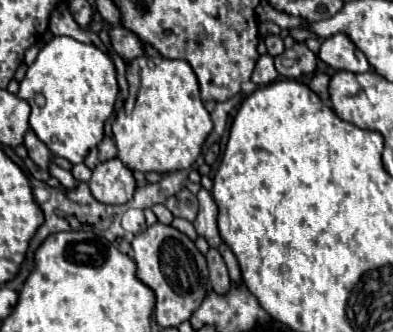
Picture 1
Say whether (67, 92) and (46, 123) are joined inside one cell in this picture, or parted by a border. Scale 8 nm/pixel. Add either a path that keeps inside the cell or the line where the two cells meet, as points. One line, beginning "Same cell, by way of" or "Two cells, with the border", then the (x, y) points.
Same cell, by way of (78, 95), (76, 109), (62, 116)

